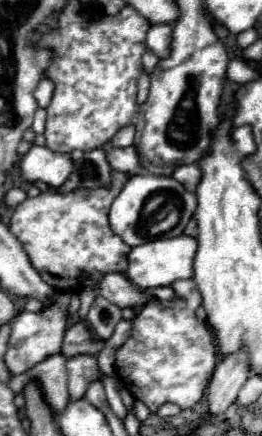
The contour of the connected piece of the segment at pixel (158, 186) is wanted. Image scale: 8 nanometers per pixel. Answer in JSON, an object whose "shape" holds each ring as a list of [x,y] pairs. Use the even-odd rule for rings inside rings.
{"shape":[[[136,174],[136,176],[132,176],[132,178],[126,182],[126,186],[124,186],[122,192],[116,196],[116,200],[112,202],[112,208],[110,208],[110,226],[112,226],[112,230],[114,230],[118,236],[122,236],[122,240],[124,240],[126,244],[130,244],[130,246],[142,244],[142,238],[136,234],[138,216],[140,216],[140,210],[142,210],[144,202],[146,202],[150,196],[158,194],[158,192],[174,192],[176,196],[182,196],[182,206],[184,206],[184,208],[182,208],[182,218],[180,218],[180,222],[178,222],[178,232],[176,232],[176,226],[174,226],[174,230],[170,230],[170,236],[182,234],[182,230],[184,230],[188,218],[192,216],[192,208],[194,208],[194,202],[196,202],[196,194],[188,192],[188,190],[186,190],[180,182],[176,182],[172,176]]]}

